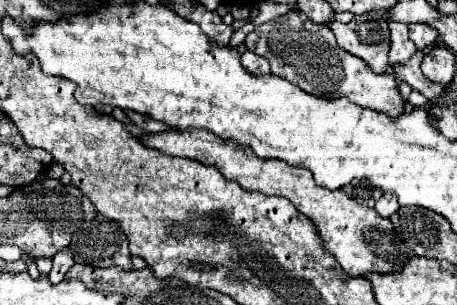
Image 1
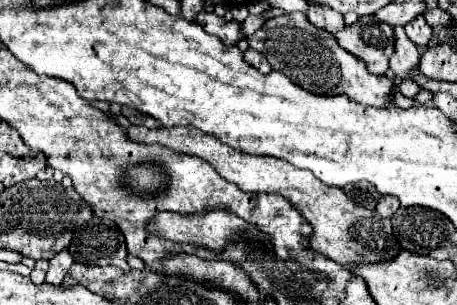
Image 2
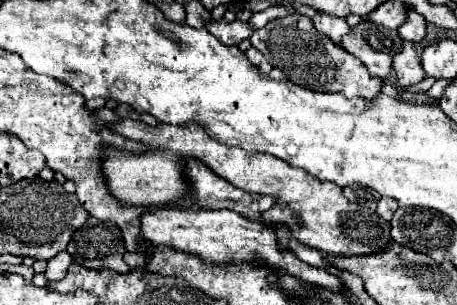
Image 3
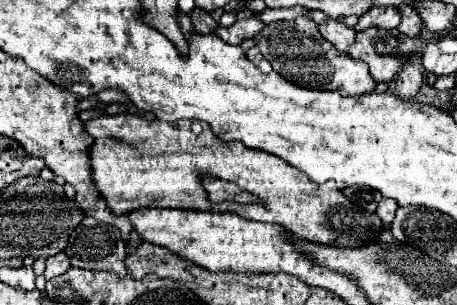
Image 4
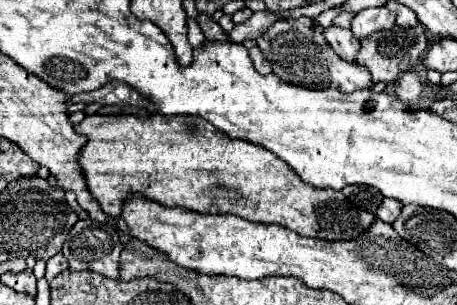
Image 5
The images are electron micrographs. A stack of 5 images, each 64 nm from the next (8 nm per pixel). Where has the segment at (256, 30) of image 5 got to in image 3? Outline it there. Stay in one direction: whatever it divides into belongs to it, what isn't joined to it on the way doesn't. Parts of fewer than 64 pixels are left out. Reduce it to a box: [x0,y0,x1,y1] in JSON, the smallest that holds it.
[206,20,252,46]

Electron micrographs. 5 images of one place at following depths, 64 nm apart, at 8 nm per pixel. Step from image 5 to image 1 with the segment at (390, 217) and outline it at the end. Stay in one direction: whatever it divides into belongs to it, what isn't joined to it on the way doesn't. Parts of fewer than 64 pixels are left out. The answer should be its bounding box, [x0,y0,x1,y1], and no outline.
[376,192,400,218]

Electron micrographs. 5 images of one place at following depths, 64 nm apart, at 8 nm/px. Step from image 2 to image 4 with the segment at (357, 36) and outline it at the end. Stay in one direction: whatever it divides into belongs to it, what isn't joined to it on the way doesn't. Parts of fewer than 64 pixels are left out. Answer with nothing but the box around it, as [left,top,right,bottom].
[348,28,422,82]

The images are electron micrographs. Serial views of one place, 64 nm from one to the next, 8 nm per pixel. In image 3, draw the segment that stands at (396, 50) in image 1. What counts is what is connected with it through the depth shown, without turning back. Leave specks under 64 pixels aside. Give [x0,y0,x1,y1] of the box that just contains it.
[392,40,424,88]

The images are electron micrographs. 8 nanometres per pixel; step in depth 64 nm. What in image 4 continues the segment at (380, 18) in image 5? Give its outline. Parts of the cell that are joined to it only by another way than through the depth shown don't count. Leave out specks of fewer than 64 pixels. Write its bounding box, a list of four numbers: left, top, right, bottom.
[354,6,402,30]

